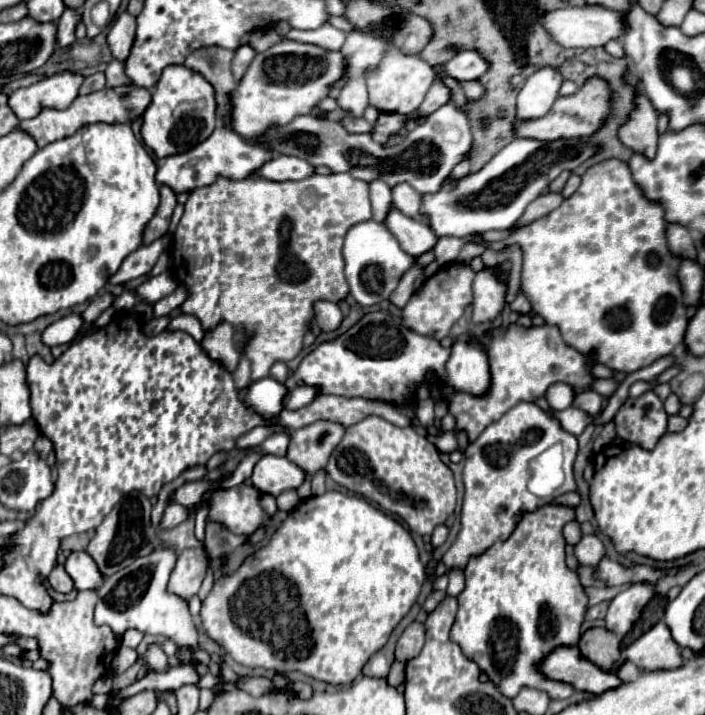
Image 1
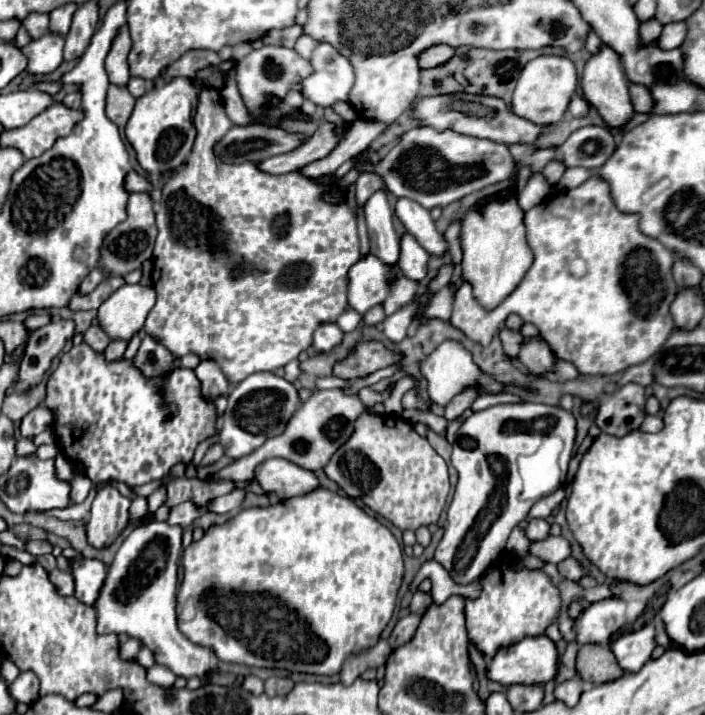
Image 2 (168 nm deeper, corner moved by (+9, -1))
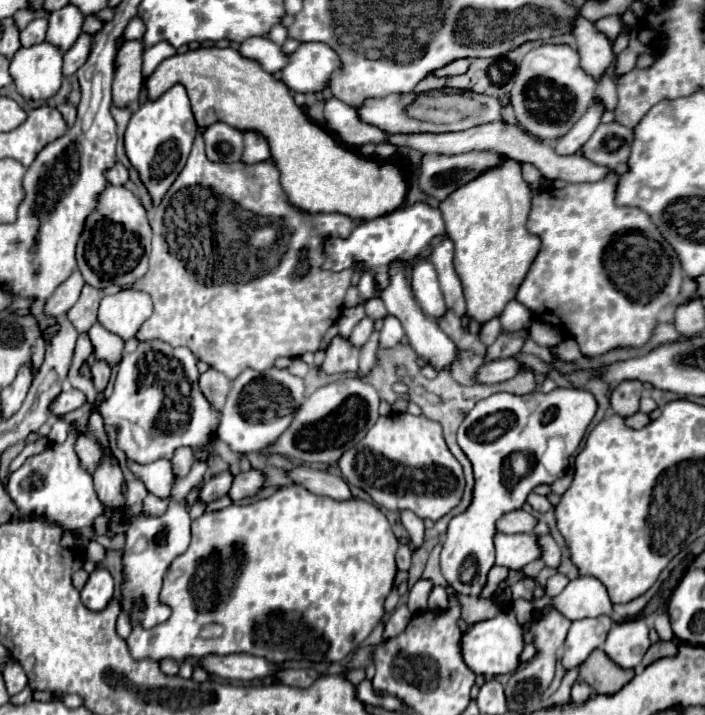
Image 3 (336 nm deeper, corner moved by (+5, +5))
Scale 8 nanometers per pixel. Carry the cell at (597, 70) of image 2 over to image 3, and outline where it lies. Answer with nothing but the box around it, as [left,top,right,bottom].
[574,16,616,80]

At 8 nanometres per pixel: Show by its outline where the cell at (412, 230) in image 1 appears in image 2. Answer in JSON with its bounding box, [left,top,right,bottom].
[398,234,428,282]

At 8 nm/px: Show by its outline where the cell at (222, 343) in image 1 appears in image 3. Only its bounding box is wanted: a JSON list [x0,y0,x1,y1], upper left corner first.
[200,368,230,410]

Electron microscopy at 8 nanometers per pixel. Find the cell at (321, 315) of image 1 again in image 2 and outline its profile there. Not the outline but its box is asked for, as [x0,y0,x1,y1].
[314,324,344,354]

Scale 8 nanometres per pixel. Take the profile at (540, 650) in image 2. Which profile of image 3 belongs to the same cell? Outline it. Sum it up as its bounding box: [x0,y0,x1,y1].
[462,610,524,676]

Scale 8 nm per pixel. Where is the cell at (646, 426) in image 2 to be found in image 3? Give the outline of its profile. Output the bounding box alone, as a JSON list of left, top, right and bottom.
[626,412,652,428]

